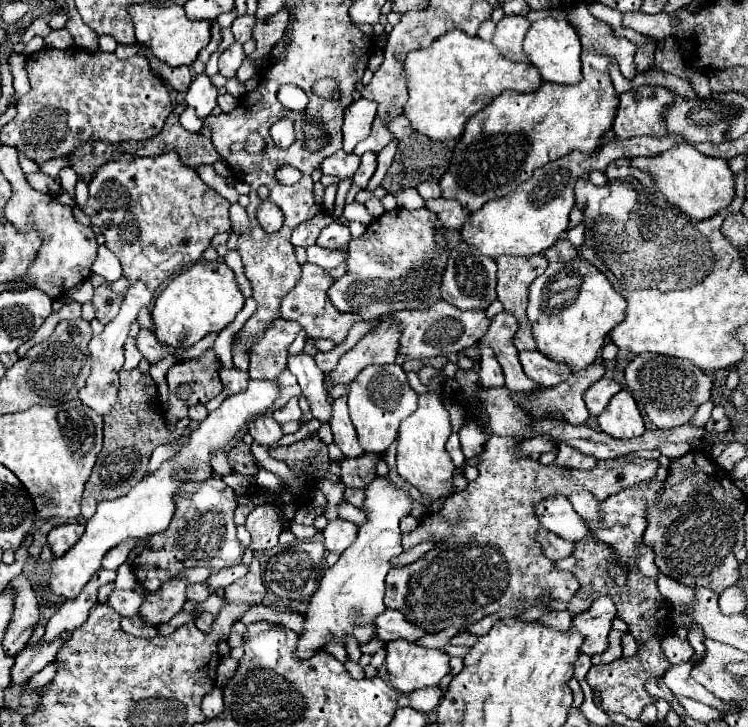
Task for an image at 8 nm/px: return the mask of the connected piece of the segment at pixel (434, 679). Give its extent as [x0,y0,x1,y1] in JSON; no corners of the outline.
[385,639,451,693]

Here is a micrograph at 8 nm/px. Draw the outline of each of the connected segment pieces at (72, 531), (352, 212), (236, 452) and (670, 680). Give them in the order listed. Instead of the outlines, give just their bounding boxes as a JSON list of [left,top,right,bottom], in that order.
[[47,523,85,557],[343,203,373,225],[229,441,259,475],[663,661,715,707]]

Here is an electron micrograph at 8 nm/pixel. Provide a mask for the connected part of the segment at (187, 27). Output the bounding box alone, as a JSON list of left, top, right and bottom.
[129,5,211,67]

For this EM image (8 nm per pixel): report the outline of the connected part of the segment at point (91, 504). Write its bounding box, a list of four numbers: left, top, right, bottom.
[81,369,173,519]

